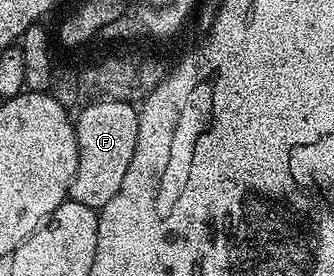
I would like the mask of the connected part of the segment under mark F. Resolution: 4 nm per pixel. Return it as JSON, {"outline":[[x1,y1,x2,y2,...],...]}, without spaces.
{"outline":[[94,99,77,110,74,134,78,144,76,175,70,184,69,200,84,203,95,211,101,209,120,191,128,163,132,163,132,151,136,151,138,134,138,109,128,101]]}

